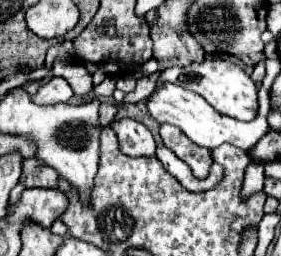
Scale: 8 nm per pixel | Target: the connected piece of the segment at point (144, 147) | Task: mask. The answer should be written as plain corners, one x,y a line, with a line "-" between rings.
118,119
110,123
112,131
118,137
120,151
130,157
154,157
156,141
152,133
134,119

